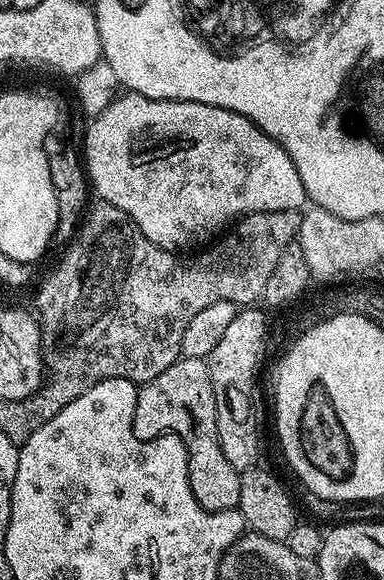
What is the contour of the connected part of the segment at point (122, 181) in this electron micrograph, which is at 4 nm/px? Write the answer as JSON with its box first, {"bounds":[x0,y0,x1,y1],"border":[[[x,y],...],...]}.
{"bounds":[81,93,309,253],"border":[[[123,93],[87,124],[89,124],[87,136],[83,139],[83,147],[81,146],[81,159],[85,164],[86,176],[94,194],[102,202],[111,203],[117,209],[129,213],[129,217],[137,225],[137,229],[141,229],[141,233],[145,233],[145,237],[149,237],[149,241],[153,241],[153,245],[157,245],[166,251],[183,253],[188,249],[210,244],[216,236],[228,230],[228,228],[226,229],[227,226],[230,225],[231,227],[236,221],[242,220],[244,215],[252,215],[258,211],[299,211],[308,206],[309,200],[305,193],[305,185],[301,185],[301,173],[297,173],[297,165],[293,165],[289,153],[285,153],[281,144],[273,141],[273,137],[266,135],[253,120],[246,119],[236,111],[230,111],[217,105],[205,105],[201,101],[150,99],[144,95]]]}

